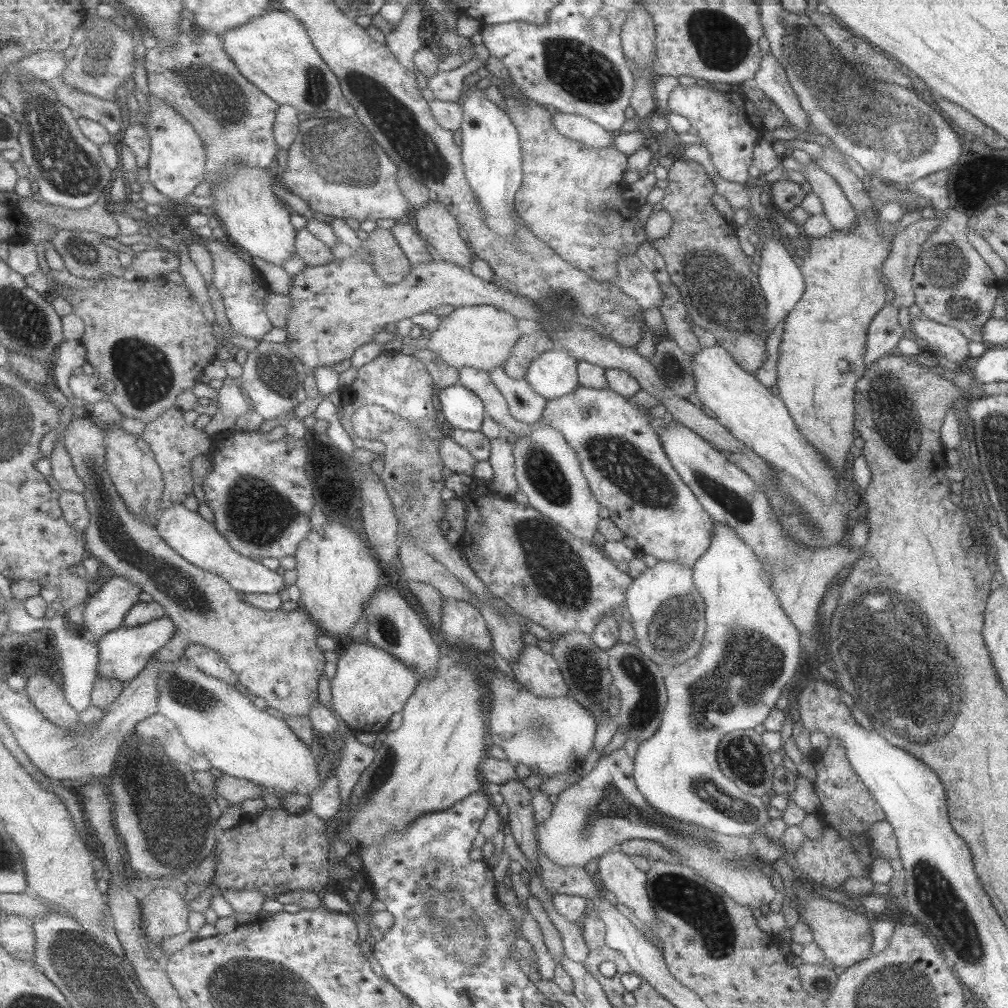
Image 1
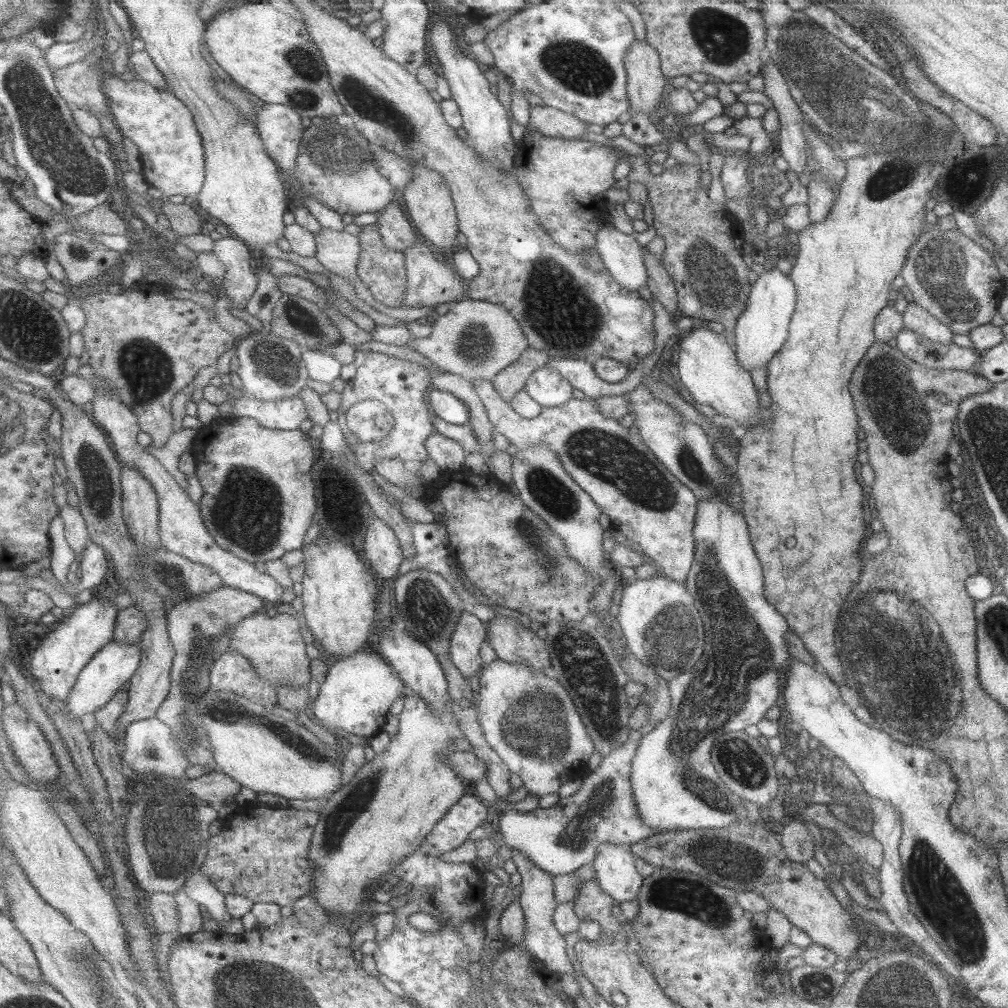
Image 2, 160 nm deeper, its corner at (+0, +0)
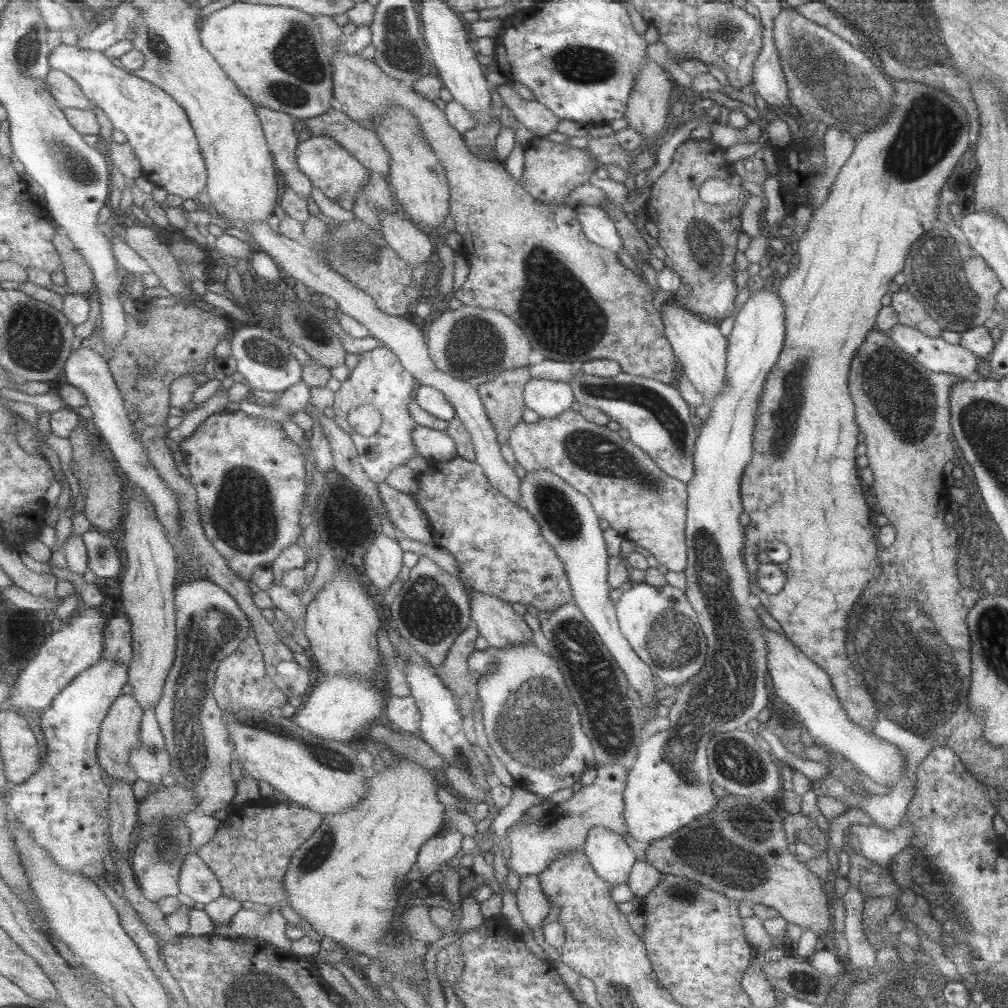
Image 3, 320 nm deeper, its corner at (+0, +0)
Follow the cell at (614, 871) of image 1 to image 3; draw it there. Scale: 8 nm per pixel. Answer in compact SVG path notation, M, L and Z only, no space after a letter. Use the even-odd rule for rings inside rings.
M596 826L589 830L582 851L592 868L613 886L627 884L636 857L622 837L612 830Z

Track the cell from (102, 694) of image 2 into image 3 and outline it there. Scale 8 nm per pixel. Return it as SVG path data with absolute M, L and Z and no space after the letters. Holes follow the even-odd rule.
M103 657L56 696L52 707L41 714L42 719L39 725L41 734L45 738L45 746L43 746L45 756L40 767L24 783L13 784L9 790L8 805L11 813L32 832L36 843L50 852L64 870L82 872L95 882L111 866L110 837L112 834L109 818L110 788L105 784L101 774L98 745L104 720L113 703L123 695L123 686L129 684L129 667L122 662L107 660Z

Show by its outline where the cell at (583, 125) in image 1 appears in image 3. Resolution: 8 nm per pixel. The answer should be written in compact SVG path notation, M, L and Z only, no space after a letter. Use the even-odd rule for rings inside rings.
M507 84L492 87L503 97L504 104L513 112L516 121L524 125L525 129L532 131L539 137L548 137L556 132L561 118L552 109L537 99L525 100L521 98L511 86Z

